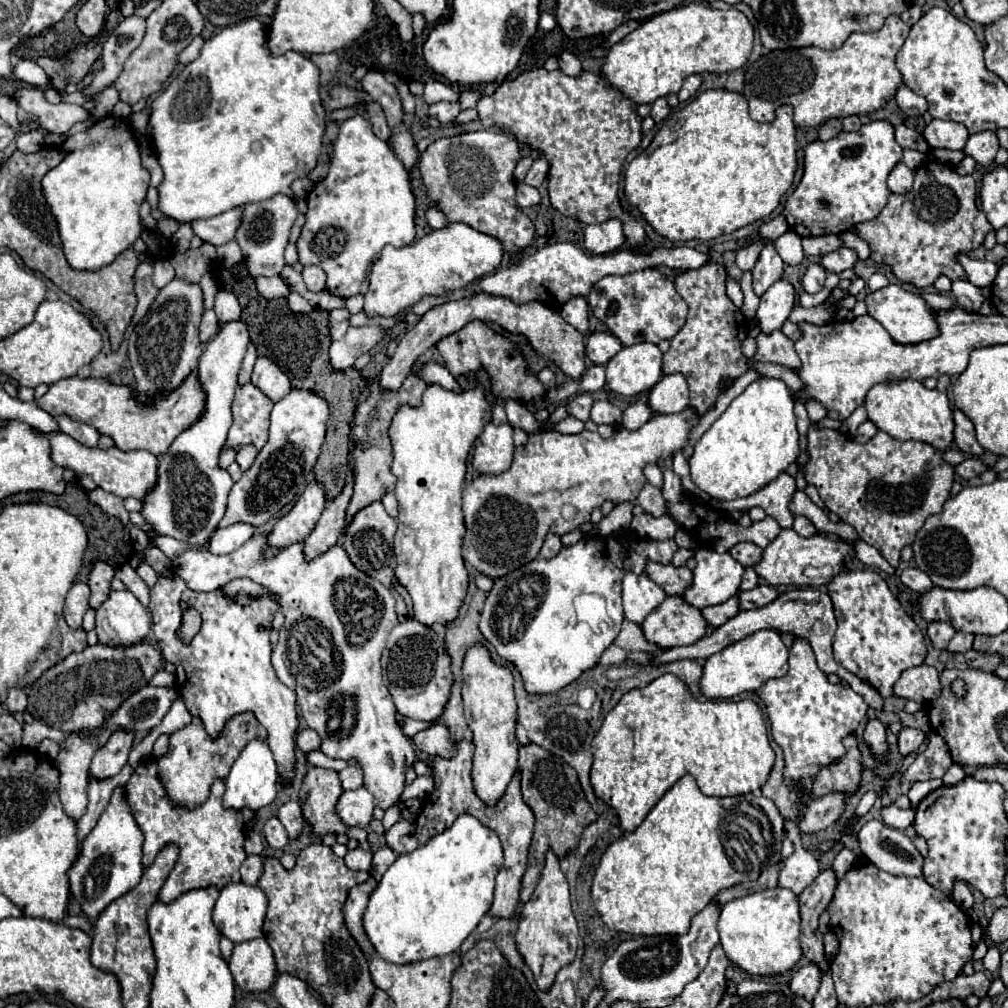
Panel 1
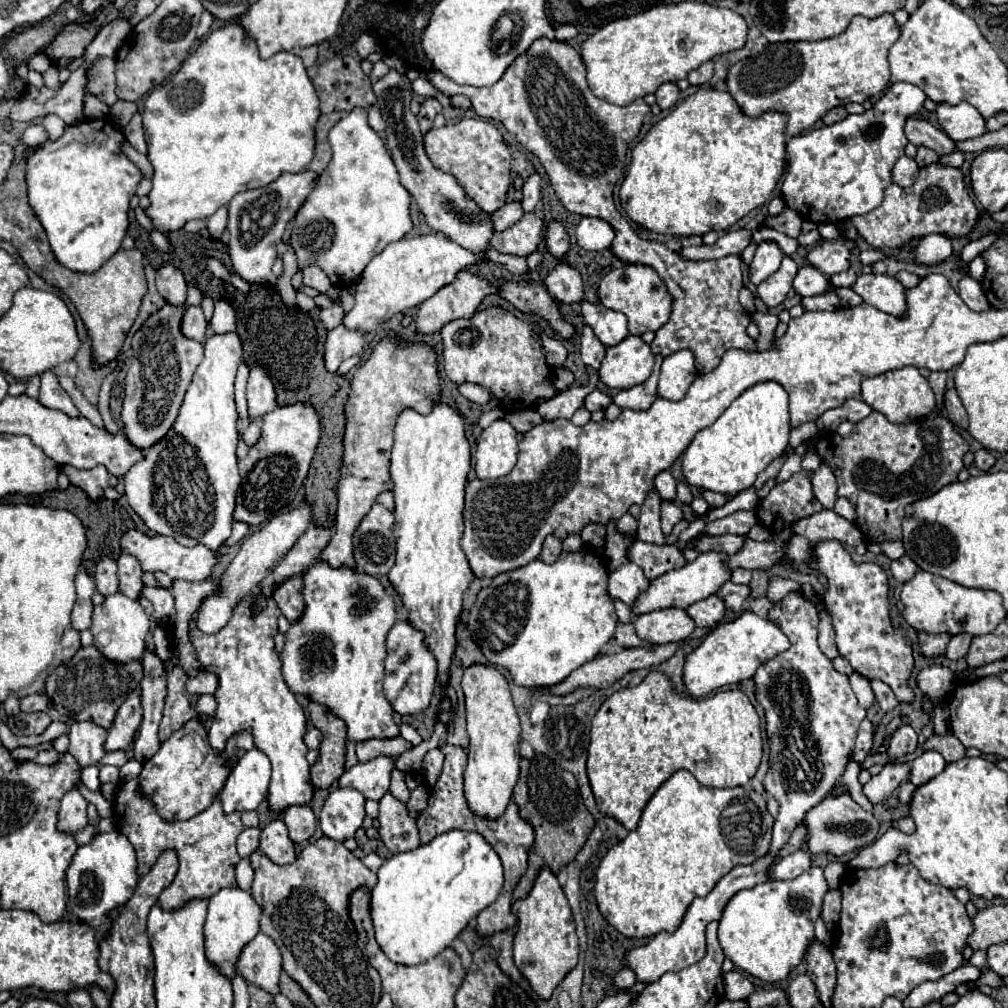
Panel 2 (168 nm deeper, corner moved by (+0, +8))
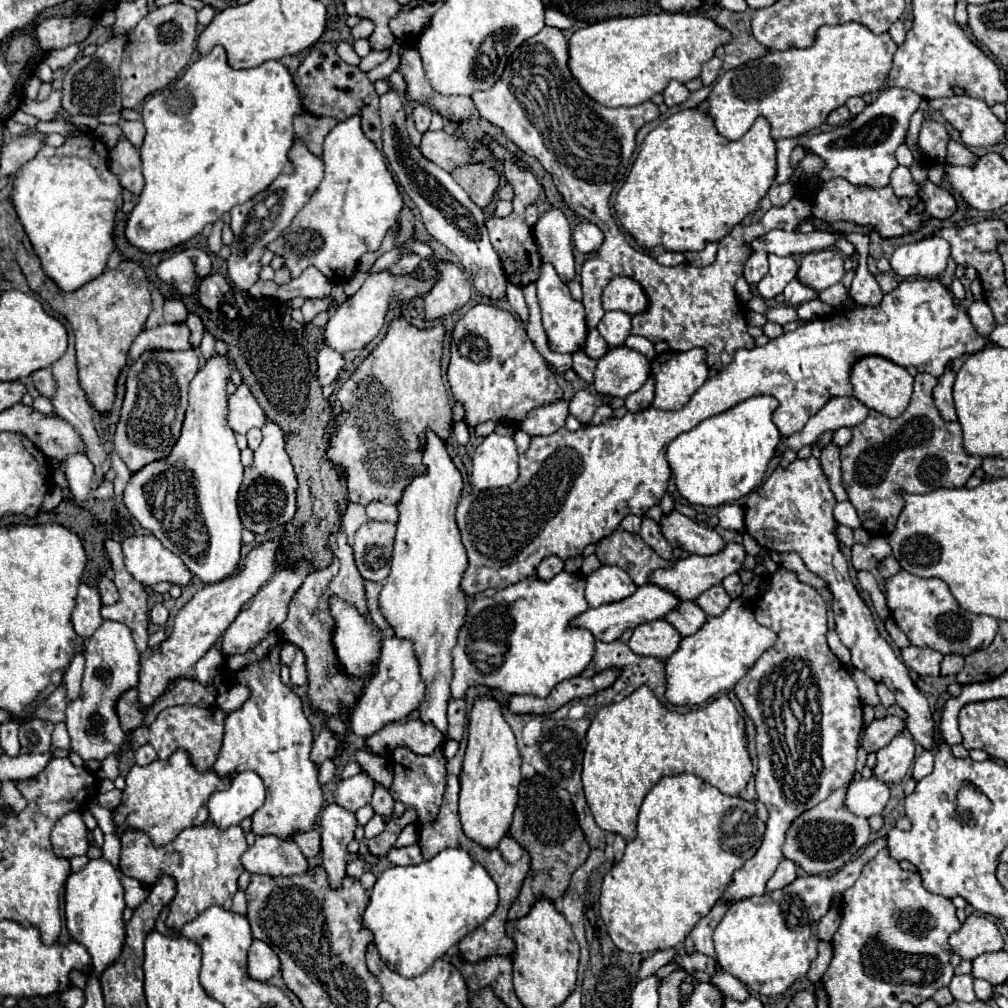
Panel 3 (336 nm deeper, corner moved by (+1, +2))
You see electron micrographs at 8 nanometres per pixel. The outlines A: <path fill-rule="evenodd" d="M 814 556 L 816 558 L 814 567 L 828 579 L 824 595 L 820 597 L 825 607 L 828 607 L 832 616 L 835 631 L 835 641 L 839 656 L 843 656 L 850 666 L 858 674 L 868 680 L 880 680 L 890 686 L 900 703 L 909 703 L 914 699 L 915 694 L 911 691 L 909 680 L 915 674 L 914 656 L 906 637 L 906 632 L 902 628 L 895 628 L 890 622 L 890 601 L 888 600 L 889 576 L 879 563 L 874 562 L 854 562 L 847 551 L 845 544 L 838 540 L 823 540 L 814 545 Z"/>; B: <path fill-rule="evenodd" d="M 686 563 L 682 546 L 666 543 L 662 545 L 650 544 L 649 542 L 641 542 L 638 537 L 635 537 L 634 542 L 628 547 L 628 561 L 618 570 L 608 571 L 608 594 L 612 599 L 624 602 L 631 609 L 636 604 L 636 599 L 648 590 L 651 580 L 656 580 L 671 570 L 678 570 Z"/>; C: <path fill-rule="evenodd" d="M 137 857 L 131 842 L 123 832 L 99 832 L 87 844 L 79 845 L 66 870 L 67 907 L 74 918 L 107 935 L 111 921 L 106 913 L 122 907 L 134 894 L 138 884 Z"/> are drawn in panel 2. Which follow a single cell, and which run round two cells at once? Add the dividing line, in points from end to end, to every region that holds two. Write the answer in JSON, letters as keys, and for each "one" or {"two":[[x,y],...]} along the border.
{"A":"one","B":{"two":[[628,561],[633,561],[650,580]]},"C":"one"}

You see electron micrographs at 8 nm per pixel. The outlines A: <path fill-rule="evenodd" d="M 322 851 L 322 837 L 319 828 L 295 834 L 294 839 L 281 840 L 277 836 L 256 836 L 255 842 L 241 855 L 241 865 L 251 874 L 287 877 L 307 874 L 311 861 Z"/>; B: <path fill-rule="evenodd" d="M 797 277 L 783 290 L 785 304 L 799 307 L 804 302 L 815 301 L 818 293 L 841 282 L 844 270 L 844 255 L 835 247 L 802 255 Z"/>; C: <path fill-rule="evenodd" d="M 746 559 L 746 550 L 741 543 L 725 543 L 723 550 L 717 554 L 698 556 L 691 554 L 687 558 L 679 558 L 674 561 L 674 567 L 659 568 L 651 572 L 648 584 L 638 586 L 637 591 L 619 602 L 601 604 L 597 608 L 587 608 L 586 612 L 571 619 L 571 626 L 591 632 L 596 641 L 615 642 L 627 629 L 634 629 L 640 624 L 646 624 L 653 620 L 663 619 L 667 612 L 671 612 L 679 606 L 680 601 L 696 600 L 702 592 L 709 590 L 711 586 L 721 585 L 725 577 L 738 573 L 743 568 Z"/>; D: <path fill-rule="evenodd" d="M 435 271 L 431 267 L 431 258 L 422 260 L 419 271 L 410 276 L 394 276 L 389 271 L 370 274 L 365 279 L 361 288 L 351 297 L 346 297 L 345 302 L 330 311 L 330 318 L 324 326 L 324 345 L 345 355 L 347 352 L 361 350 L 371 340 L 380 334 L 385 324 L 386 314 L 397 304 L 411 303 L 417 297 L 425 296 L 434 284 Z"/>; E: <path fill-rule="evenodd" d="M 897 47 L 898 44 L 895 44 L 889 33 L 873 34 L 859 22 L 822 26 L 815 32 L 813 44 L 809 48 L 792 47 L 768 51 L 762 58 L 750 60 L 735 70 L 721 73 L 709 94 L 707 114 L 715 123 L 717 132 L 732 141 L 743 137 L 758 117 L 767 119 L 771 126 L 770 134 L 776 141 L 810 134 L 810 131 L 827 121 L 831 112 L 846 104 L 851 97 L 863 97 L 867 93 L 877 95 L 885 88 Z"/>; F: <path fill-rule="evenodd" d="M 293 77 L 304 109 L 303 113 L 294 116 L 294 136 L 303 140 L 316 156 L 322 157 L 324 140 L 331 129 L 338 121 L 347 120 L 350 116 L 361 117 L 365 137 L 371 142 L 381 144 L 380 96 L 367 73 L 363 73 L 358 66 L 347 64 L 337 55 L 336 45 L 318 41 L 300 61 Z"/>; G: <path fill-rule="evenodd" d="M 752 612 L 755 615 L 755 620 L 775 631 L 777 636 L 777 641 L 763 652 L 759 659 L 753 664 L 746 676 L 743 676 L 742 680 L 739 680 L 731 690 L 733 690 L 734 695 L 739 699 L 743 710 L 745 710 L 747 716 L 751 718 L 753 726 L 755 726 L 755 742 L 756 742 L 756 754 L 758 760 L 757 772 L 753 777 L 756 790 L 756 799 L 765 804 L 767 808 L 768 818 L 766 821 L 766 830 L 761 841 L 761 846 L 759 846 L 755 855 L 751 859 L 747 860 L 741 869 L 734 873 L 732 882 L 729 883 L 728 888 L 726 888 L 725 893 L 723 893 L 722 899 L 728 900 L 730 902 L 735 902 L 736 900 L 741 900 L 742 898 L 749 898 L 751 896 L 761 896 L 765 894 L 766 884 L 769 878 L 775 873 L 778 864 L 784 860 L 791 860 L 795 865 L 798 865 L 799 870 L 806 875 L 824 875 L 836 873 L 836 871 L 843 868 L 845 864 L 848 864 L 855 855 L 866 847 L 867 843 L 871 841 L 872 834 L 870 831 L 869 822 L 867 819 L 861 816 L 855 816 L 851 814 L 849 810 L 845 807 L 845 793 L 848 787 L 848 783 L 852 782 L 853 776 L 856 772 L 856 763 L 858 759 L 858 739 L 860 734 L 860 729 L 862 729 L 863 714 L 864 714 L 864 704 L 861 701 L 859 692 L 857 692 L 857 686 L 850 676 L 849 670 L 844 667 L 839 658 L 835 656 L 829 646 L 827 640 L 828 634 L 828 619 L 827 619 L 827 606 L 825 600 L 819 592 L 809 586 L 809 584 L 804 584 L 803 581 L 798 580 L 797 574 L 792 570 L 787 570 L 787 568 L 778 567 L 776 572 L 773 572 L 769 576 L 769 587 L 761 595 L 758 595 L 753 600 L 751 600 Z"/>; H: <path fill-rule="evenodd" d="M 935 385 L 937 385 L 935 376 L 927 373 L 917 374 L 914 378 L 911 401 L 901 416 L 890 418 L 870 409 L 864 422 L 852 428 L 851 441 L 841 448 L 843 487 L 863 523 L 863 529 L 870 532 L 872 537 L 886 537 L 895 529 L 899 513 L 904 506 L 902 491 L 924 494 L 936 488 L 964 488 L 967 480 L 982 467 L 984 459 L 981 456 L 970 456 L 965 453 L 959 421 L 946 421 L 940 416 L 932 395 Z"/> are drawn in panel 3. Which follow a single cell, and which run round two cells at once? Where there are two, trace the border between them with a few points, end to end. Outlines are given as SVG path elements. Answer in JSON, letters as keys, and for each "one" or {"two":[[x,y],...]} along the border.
{"A":{"two":[[294,839],[294,843],[300,851],[311,860]]},"B":{"two":[[796,279],[807,285],[818,292]]},"C":{"two":[[648,584],[653,583],[662,589],[666,589],[680,600]]},"D":"one","E":"one","F":{"two":[[304,111],[319,116],[332,116],[338,120]]},"G":{"two":[[847,785],[841,785],[813,807],[803,811],[788,826],[781,846],[784,858]]},"H":"one"}

